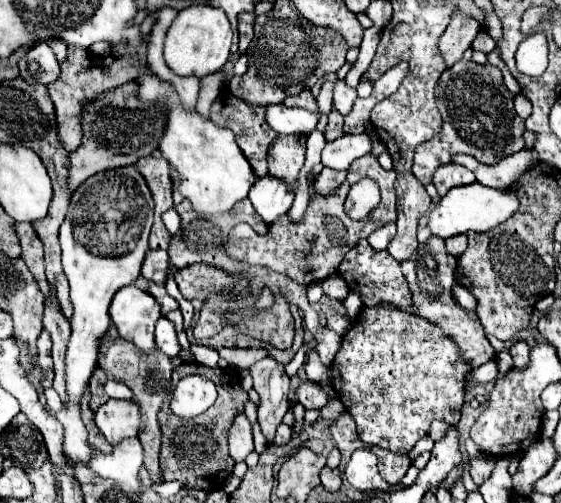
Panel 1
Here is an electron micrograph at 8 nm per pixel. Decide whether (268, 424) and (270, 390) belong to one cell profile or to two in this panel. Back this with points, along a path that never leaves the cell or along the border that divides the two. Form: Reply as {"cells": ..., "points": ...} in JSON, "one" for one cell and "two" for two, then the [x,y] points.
{"cells":"one","points":[[273,406]]}

